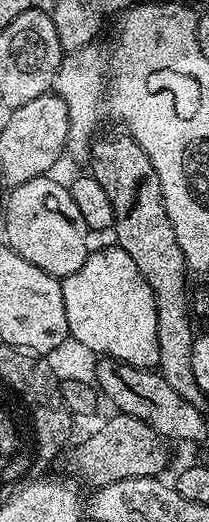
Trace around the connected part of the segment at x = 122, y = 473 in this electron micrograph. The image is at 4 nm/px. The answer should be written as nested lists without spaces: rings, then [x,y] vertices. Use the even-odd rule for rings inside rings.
[[[114,414],[111,420],[104,421],[102,428],[96,429],[83,444],[72,448],[64,456],[67,470],[75,476],[75,481],[83,480],[86,484],[94,484],[90,486],[95,489],[112,482],[124,482],[124,478],[161,477],[170,460],[170,452],[166,449],[169,448],[167,441],[156,434],[152,426],[140,422],[140,418],[121,414]]]

